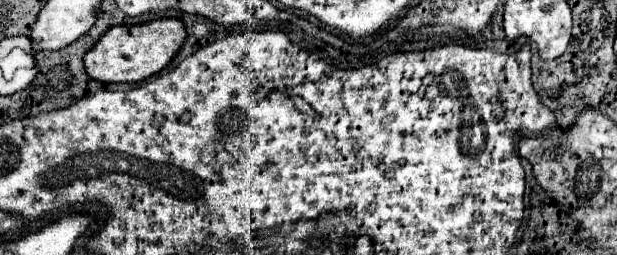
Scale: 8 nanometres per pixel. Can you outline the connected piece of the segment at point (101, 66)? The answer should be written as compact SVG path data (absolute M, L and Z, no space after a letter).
M157 19L143 25L111 27L85 55L85 71L101 83L137 83L159 73L181 49L187 33L179 19Z

